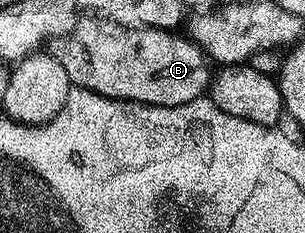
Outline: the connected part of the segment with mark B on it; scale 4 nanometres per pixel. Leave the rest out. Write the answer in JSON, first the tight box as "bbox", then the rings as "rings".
{"bbox":[54,18,214,106],"rings":[[[88,18],[76,31],[55,41],[54,55],[62,62],[66,78],[78,88],[85,88],[107,100],[129,100],[154,106],[182,106],[191,100],[201,99],[209,91],[214,80],[209,57],[195,39],[187,40],[176,30],[167,28],[127,28],[114,23],[111,18]]]}

